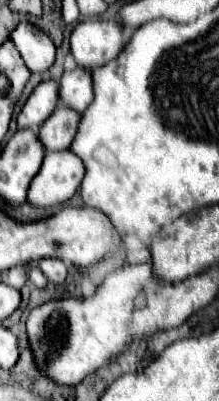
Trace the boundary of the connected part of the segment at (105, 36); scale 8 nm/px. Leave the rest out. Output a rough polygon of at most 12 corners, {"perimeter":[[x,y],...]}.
{"perimeter":[[81,21],[71,55],[91,71],[113,61],[127,43],[119,21]]}

